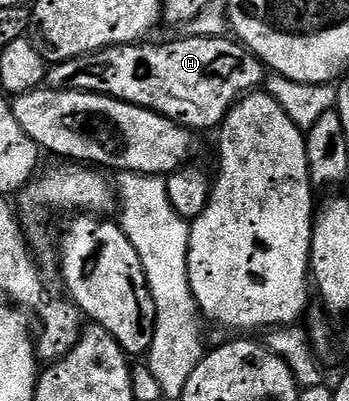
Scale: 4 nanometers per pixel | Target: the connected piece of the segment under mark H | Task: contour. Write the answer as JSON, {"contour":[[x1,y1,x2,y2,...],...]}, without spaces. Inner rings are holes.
{"contour":[[192,35,165,47,148,43,152,41,107,47,51,64,46,83,53,91,92,91,95,95,121,99,123,103,156,111,193,133,201,133,211,127,219,128,230,108,266,79,266,68,259,57,235,38,227,38]]}

